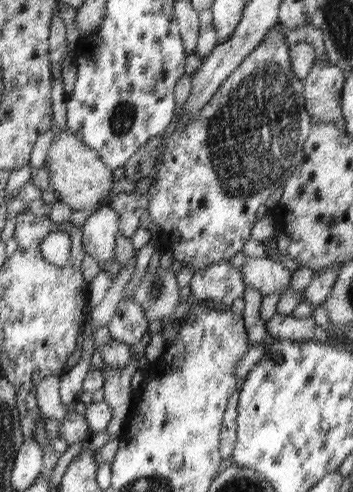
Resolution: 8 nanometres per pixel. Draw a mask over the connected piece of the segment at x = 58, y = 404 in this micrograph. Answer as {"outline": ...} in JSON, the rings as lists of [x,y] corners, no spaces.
{"outline":[[[36,373],[33,382],[36,385],[36,402],[41,415],[60,422],[68,413],[60,398],[60,374],[42,376]]]}

